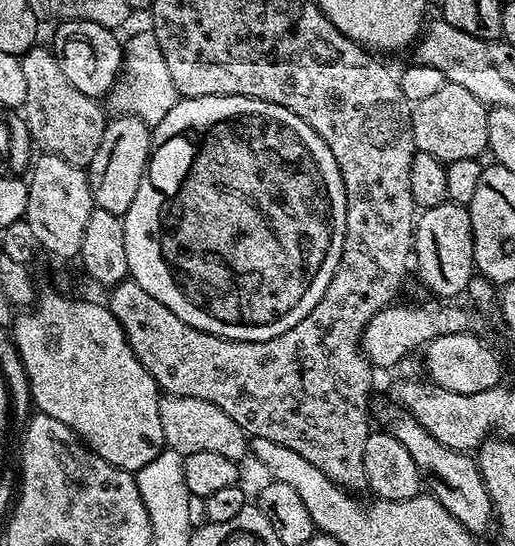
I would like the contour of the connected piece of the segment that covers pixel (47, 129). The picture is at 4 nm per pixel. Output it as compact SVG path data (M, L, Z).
M36 44L25 51L19 59L21 68L25 72L25 104L21 107L21 117L27 122L28 130L31 133L31 140L36 147L44 154L61 156L61 160L69 160L69 164L82 166L84 168L97 156L97 148L101 145L101 136L105 136L108 115L103 115L103 110L96 99L90 98L69 82L61 67L55 59L51 48L42 44Z

